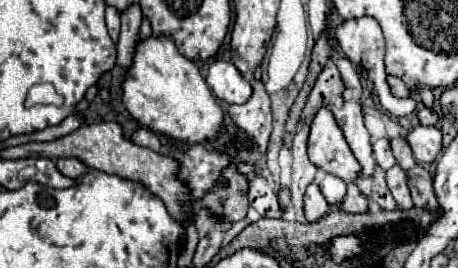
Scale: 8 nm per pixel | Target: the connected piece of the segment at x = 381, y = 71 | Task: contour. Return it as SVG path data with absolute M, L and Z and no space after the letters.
M355 18L355 20L345 20L341 26L335 28L335 38L337 38L337 44L339 48L343 50L343 54L357 66L365 68L369 78L373 80L375 84L375 90L377 90L377 96L379 97L379 102L383 106L385 112L393 114L393 116L409 116L417 102L415 100L399 100L391 94L389 90L389 84L387 84L387 72L385 72L385 40L383 40L383 32L377 24L377 20L373 18Z

